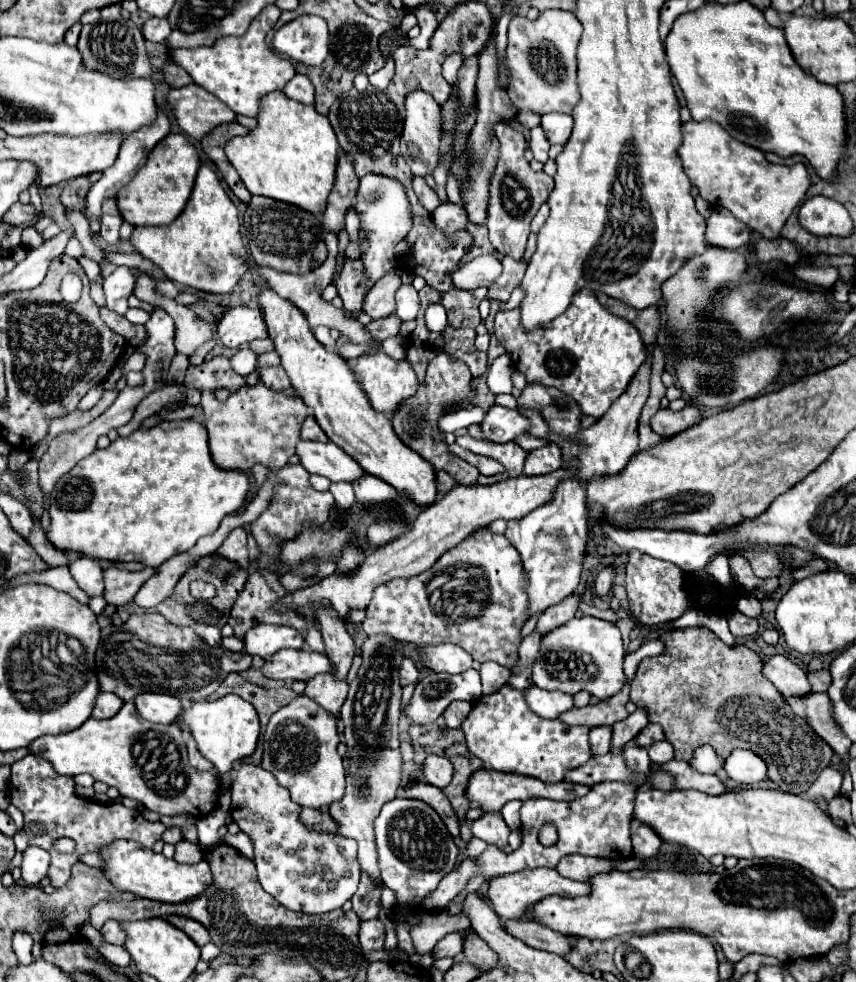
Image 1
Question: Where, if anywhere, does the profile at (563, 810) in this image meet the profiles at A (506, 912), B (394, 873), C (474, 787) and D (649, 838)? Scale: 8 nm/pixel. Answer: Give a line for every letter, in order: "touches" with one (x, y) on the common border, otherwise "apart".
A: touches (522, 871)
B: touches (436, 887)
C: touches (558, 800)
D: touches (630, 838)

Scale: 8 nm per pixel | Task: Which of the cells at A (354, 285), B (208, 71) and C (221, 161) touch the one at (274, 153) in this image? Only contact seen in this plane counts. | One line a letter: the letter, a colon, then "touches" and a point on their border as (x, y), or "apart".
A: apart
B: touches (263, 96)
C: touches (231, 163)

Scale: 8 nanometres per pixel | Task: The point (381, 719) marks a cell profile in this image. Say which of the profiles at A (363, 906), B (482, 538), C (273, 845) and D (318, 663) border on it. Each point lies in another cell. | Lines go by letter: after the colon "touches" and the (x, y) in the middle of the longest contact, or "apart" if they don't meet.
A: touches (370, 876)
B: touches (387, 635)
C: touches (356, 848)
D: apart

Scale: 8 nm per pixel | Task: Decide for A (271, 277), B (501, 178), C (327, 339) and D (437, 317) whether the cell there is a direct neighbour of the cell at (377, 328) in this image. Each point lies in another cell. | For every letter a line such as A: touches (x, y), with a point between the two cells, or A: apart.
A: touches (369, 332)
B: apart
C: apart
D: apart

